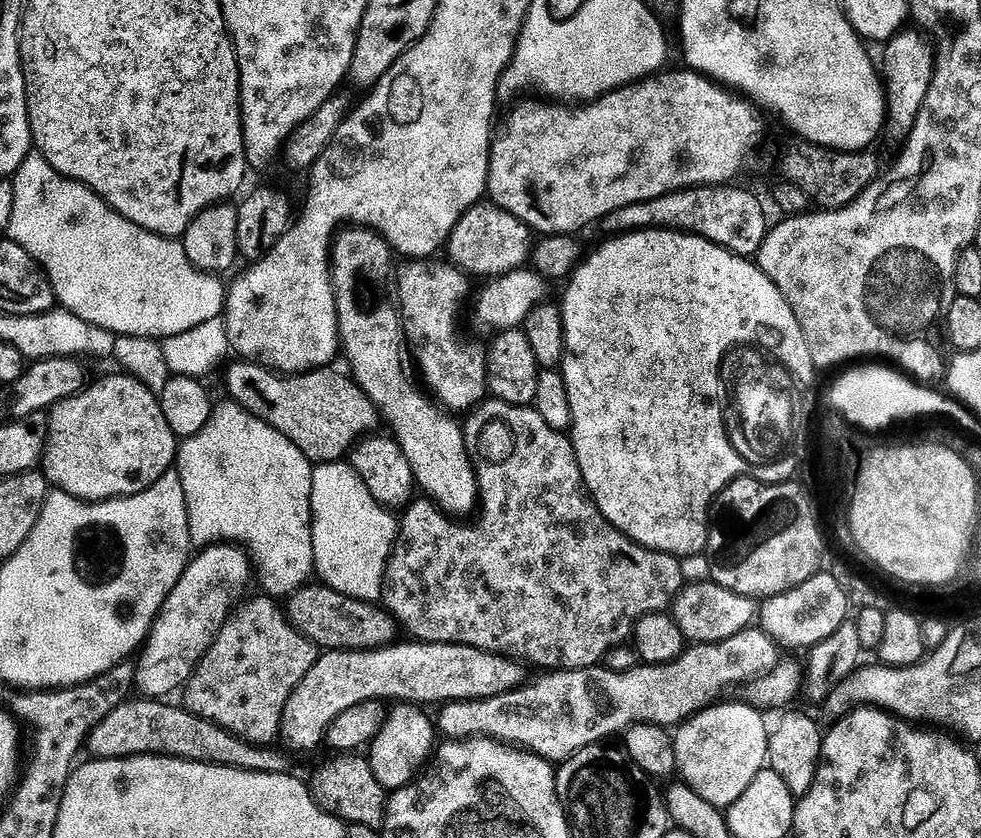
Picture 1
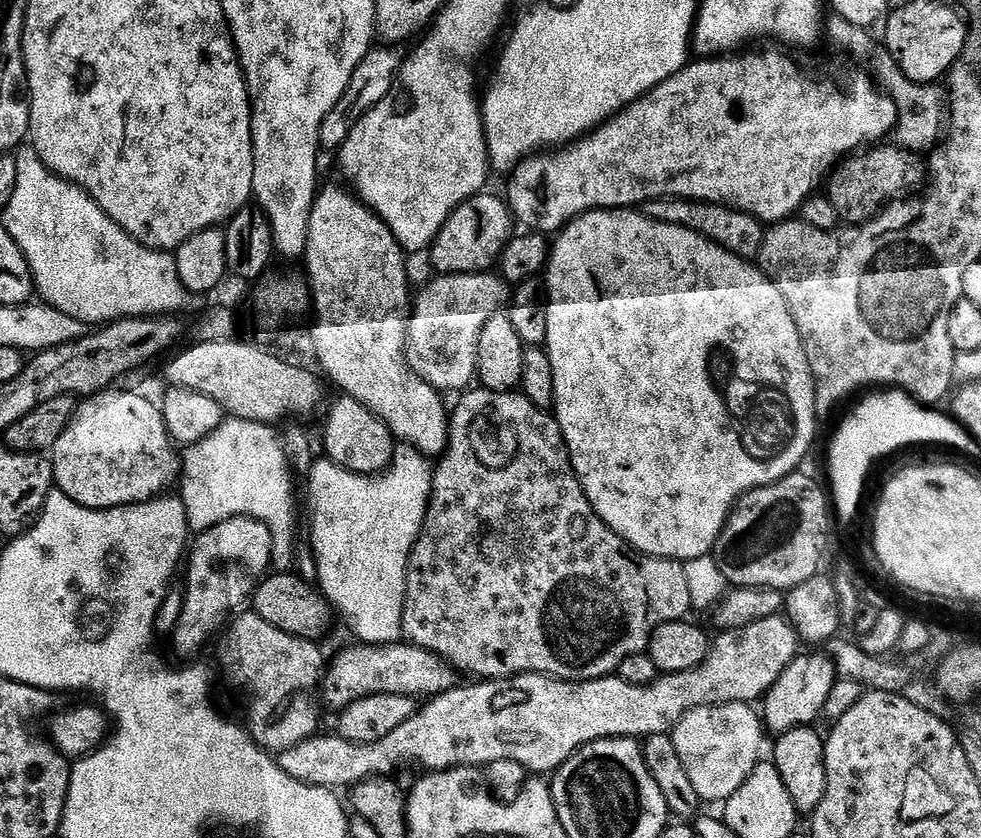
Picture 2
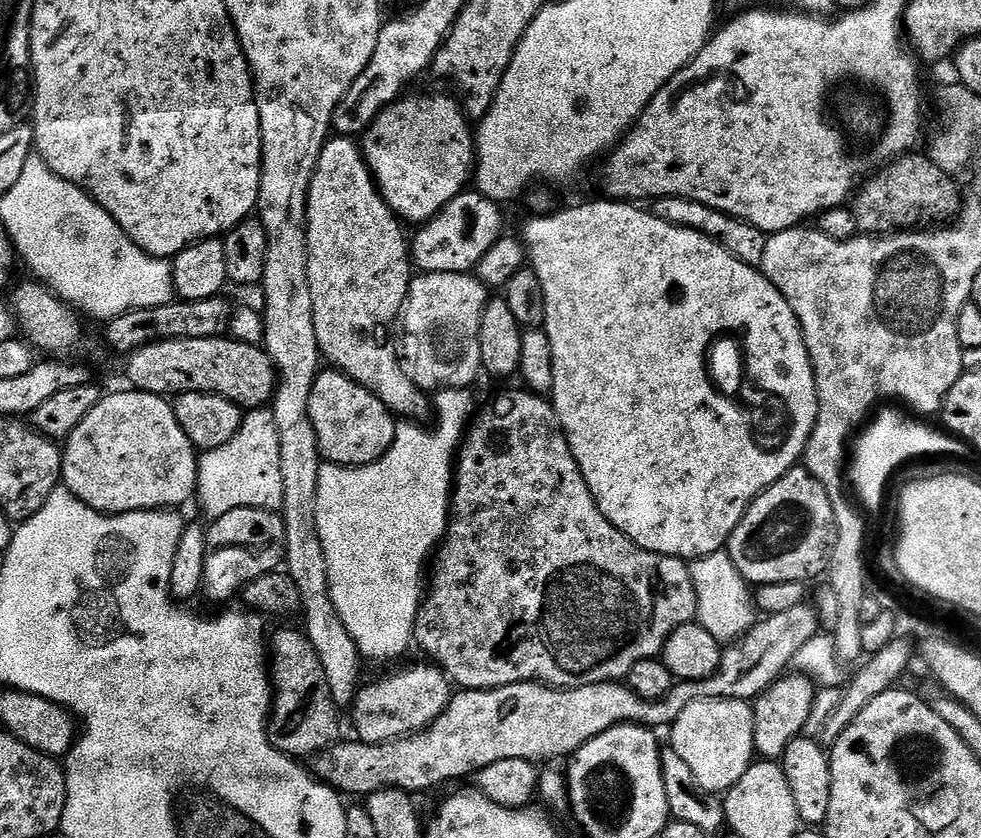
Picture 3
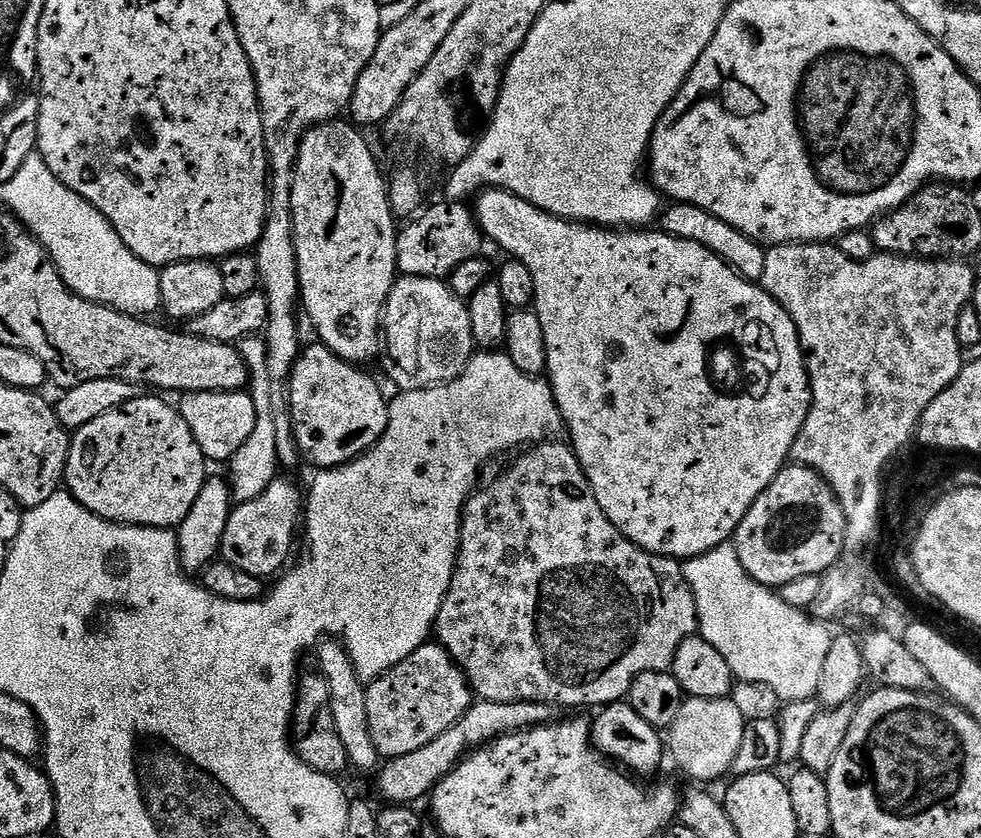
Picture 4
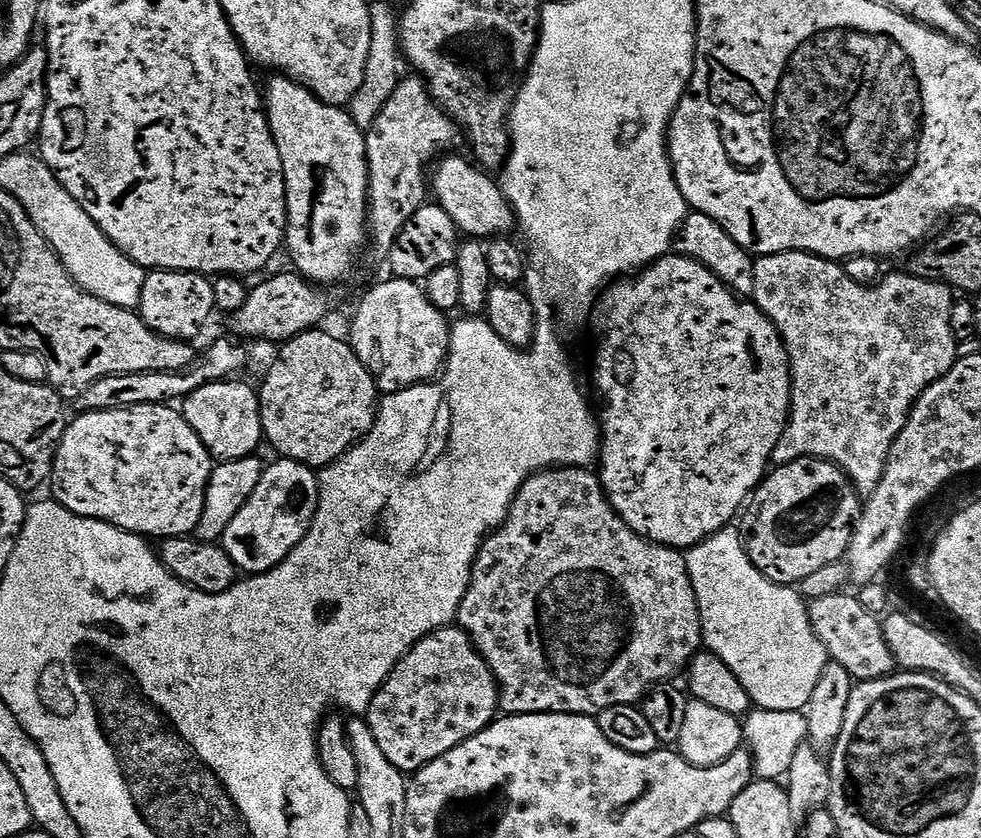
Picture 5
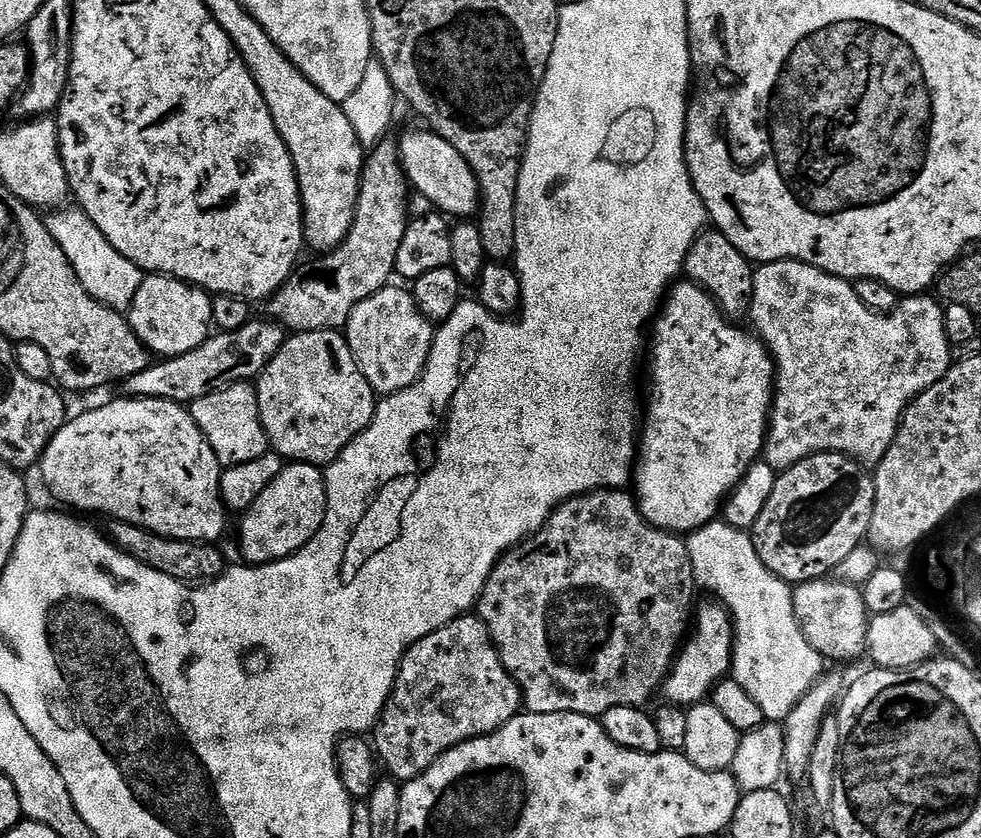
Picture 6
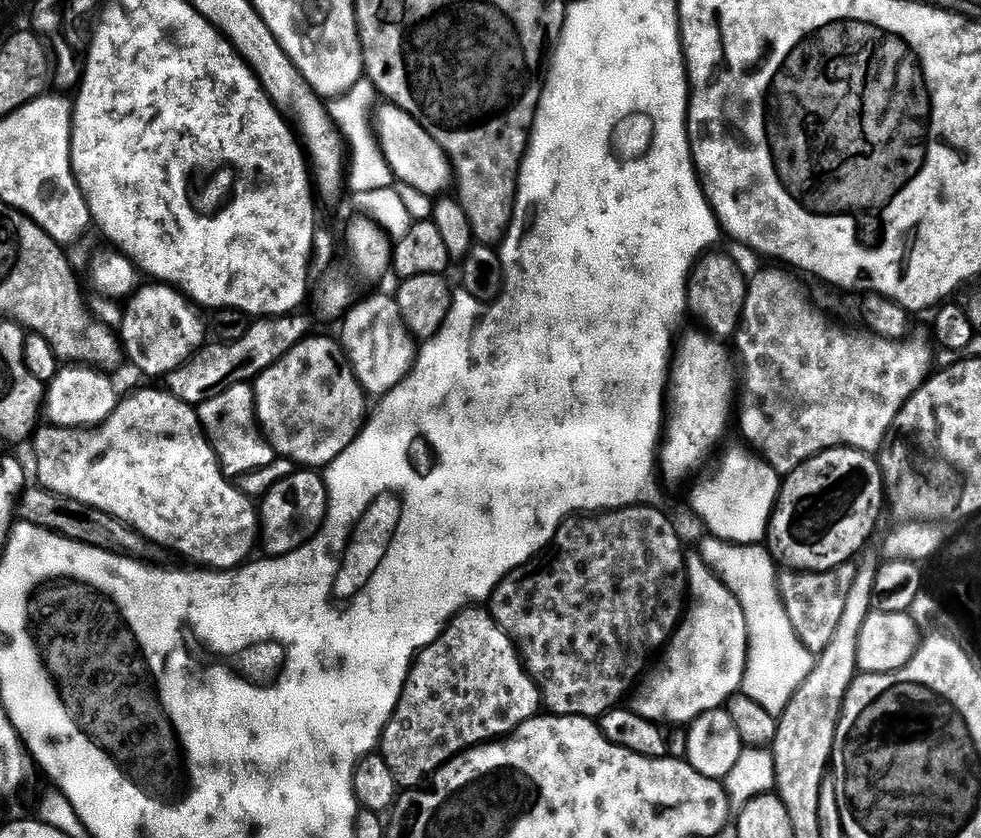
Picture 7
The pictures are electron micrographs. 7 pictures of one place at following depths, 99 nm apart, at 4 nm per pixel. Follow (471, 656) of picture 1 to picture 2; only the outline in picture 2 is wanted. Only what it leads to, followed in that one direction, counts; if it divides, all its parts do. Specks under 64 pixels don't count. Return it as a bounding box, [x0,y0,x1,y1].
[322,642,457,710]

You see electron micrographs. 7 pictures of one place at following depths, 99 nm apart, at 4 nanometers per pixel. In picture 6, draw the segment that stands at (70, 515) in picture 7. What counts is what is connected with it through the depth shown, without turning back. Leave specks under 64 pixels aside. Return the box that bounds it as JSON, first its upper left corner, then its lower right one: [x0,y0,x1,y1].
[106,520,226,586]

